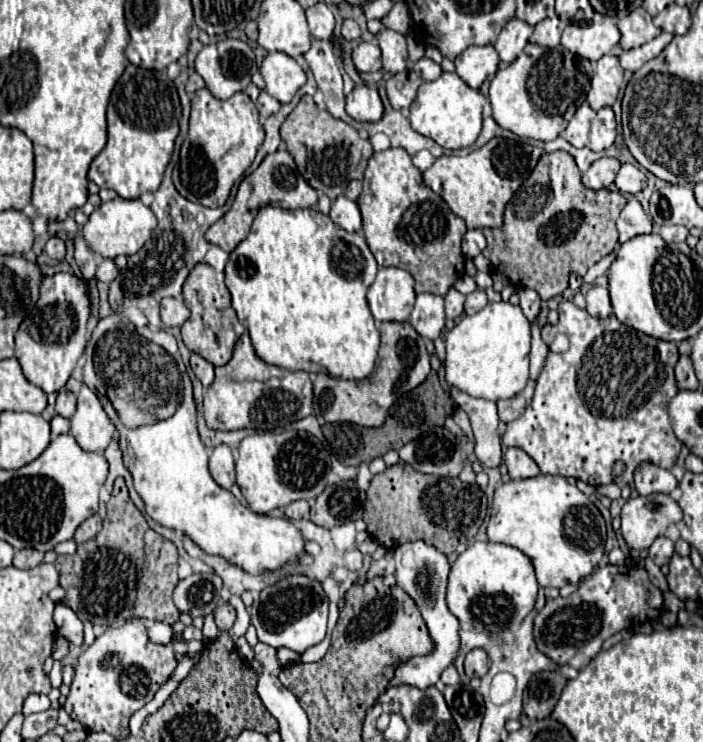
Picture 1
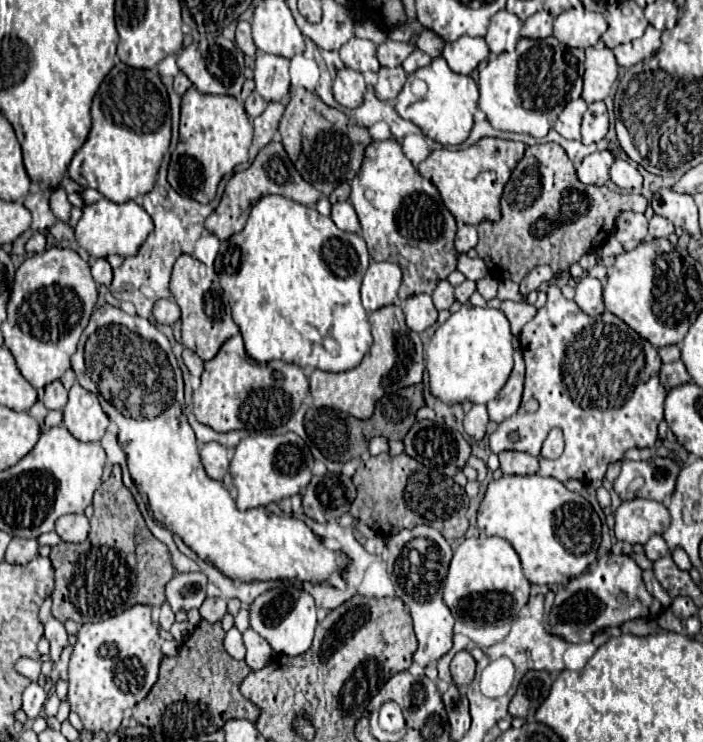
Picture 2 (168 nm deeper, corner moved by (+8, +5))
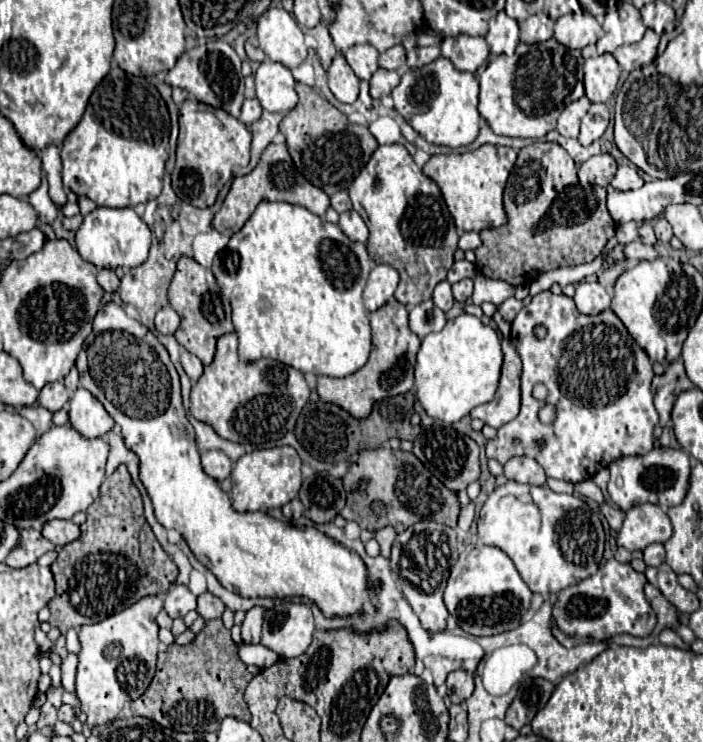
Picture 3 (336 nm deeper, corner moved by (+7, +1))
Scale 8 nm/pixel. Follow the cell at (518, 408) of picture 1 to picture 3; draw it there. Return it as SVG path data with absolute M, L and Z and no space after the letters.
M502 340L504 352L504 366L502 378L496 392L496 398L490 404L482 404L470 412L472 418L484 420L492 428L500 428L506 422L514 420L520 410L520 374L522 374L522 360L512 346L510 340Z

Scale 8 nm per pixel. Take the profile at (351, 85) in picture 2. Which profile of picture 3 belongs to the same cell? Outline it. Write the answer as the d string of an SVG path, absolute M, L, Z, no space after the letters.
M338 54L332 62L332 66L328 68L328 86L330 86L330 90L338 102L352 104L358 98L360 80L352 72L352 68L346 64L342 54Z

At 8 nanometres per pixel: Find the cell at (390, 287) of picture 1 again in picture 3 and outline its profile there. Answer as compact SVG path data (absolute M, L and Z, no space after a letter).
M378 264L368 276L368 284L364 288L364 306L370 312L378 310L394 296L396 286L398 272L394 272L394 268L390 268L388 264Z

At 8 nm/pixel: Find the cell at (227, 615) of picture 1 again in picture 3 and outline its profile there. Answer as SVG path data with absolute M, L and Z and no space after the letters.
M204 592L198 596L198 608L196 612L204 618L204 620L214 620L214 618L220 618L222 612L224 612L224 604L220 598L216 598L214 594L210 592Z

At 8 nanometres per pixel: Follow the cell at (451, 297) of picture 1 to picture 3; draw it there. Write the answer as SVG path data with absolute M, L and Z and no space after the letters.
M446 280L440 282L440 284L434 288L432 300L434 300L434 304L436 304L440 310L448 312L448 310L454 306L454 296L452 296L452 286L450 286L450 282L446 282Z

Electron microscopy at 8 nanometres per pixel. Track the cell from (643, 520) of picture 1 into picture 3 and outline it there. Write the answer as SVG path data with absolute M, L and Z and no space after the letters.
M638 504L626 512L618 532L618 546L634 552L644 550L652 542L666 542L672 536L672 524L666 512L656 504Z

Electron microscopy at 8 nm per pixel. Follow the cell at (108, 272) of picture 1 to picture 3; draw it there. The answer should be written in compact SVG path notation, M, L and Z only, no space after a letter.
M100 270L98 272L98 284L106 290L106 292L116 292L118 290L118 286L120 286L120 280L118 280L118 276L114 274L114 270Z

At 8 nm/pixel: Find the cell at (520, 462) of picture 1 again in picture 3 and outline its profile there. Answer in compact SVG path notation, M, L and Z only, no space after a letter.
M520 456L520 458L510 458L504 464L504 476L514 482L524 482L524 484L536 484L544 486L546 484L546 474L544 468L530 456Z

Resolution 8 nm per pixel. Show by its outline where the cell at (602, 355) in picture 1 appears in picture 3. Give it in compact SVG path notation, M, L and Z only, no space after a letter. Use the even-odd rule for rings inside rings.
M550 290L540 292L518 312L516 320L512 322L512 344L516 346L524 364L522 408L512 422L498 428L498 436L494 440L488 440L488 458L496 458L500 464L506 464L514 456L532 456L546 470L548 478L576 484L592 478L600 468L610 466L622 456L644 456L654 448L652 430L658 424L658 412L654 408L654 394L650 388L654 378L652 362L612 310L600 312L598 316L584 316L576 310L572 298L564 294L556 296ZM536 326L546 328L544 338L534 334L532 328ZM536 384L544 384L548 388L546 400L536 400L532 396L532 388ZM544 402L558 408L552 426L546 426L538 420L538 410L544 406ZM514 438L520 442L514 444Z

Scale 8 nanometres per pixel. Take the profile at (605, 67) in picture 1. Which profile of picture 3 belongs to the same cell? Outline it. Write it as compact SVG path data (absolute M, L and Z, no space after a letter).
M612 54L588 58L584 62L584 88L590 102L606 102L618 84L620 68Z

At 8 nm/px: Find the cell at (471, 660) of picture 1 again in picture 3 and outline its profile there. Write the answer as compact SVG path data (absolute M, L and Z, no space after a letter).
M458 668L458 670L448 674L446 686L448 686L450 700L454 704L460 704L460 702L464 702L466 698L472 696L472 692L474 692L474 676L468 670Z

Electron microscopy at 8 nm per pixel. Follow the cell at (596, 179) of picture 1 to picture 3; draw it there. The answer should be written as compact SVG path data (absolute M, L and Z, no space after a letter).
M598 154L588 158L580 170L578 170L578 179L582 186L608 186L612 176L616 172L616 162L610 154Z

